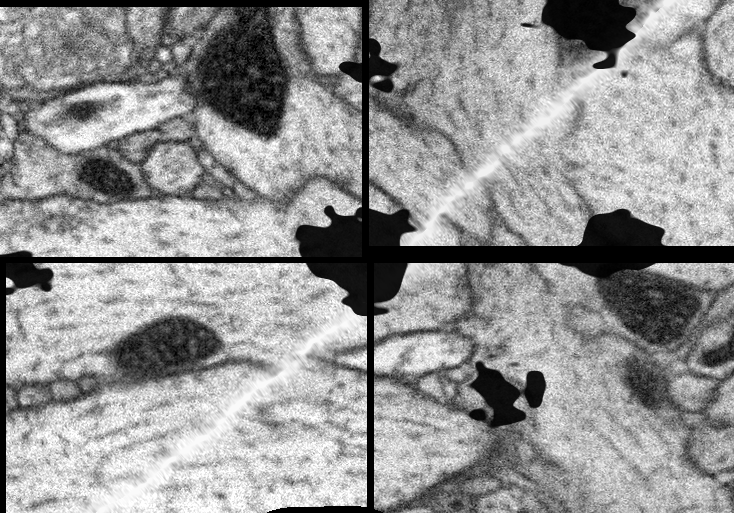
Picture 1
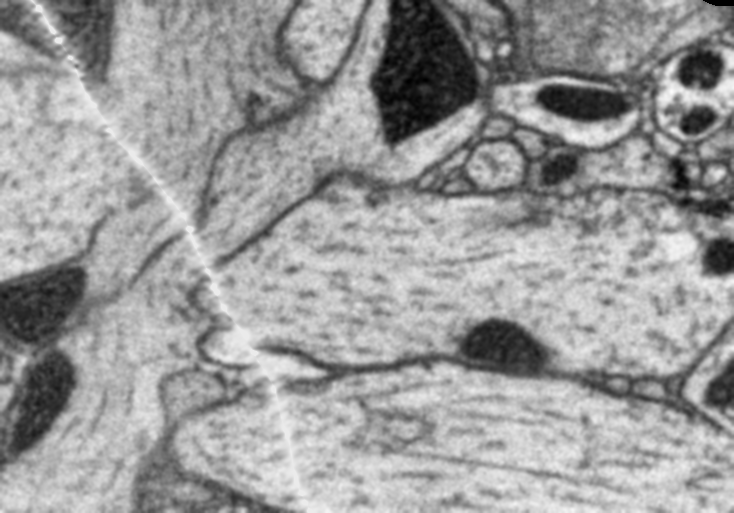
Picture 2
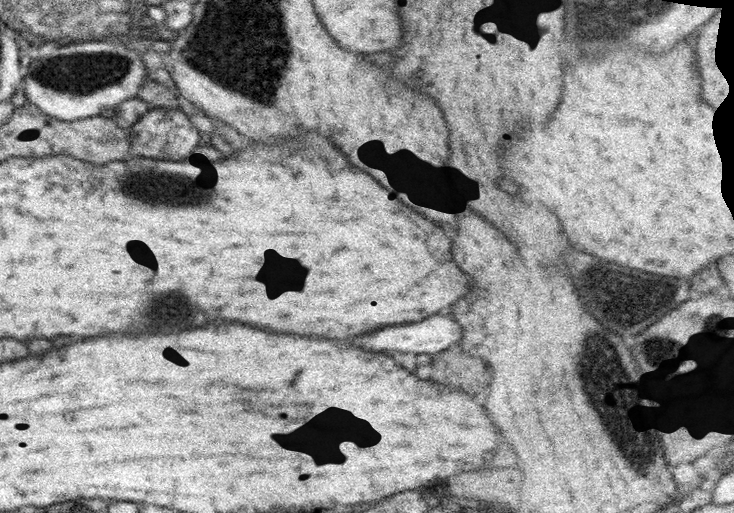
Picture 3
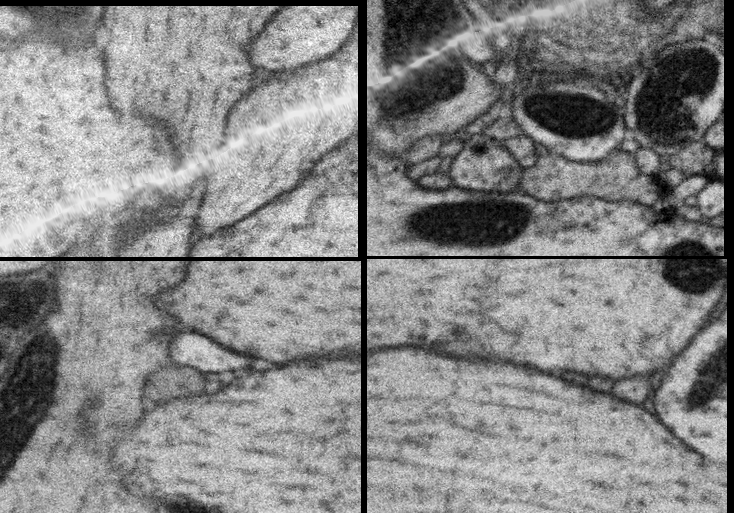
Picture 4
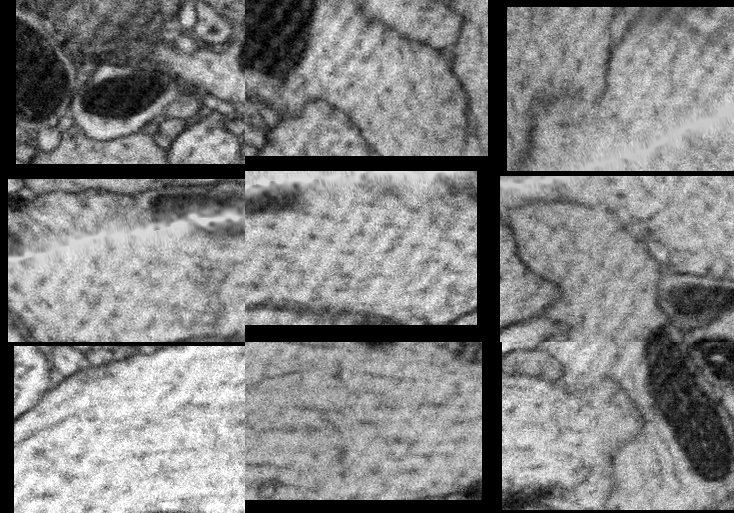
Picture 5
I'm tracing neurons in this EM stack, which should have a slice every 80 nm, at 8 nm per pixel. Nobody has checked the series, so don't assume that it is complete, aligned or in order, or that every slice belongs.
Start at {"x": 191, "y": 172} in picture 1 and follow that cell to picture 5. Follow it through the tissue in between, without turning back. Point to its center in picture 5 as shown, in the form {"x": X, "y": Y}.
{"x": 207, "y": 146}

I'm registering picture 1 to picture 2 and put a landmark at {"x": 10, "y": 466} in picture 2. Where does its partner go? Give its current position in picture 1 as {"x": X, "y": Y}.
{"x": 692, "y": 463}

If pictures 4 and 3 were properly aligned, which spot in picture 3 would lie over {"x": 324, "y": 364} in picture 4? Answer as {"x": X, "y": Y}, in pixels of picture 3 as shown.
{"x": 311, "y": 335}

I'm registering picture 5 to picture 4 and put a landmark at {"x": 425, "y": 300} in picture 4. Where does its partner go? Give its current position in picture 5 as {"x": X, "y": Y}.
{"x": 255, "y": 265}

